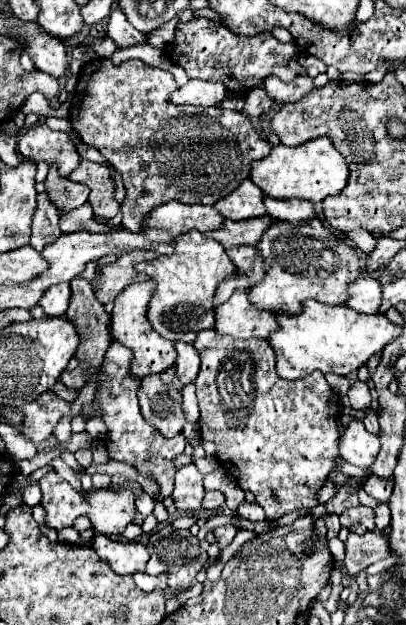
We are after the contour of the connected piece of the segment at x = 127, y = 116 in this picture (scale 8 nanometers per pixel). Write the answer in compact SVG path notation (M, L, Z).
M100 57L86 63L80 73L68 119L82 143L98 149L102 157L122 173L126 199L120 205L120 211L122 225L128 227L128 231L136 231L136 227L140 227L140 219L144 219L152 207L160 207L168 201L180 201L188 205L196 205L196 201L220 201L244 179L248 179L252 169L252 163L248 159L250 149L252 161L264 159L272 149L272 145L254 131L244 113L218 107L190 107L168 103L168 95L176 91L176 87L178 85L170 71L150 67L138 59L124 61L116 67L110 59Z

